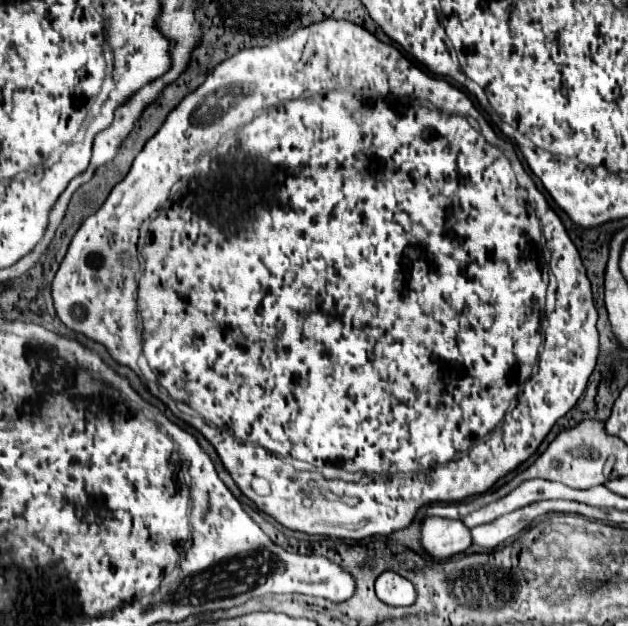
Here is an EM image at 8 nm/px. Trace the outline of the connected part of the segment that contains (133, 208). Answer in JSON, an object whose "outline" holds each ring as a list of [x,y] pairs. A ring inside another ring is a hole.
{"outline":[[[324,19],[324,21],[318,21],[318,23],[312,23],[312,25],[308,25],[308,27],[302,27],[302,29],[298,29],[298,31],[294,31],[294,33],[292,33],[292,35],[290,35],[290,37],[284,37],[284,39],[280,39],[280,41],[274,41],[274,43],[270,43],[270,45],[266,45],[266,47],[252,47],[252,49],[244,49],[244,51],[240,51],[240,53],[236,53],[236,55],[232,55],[232,57],[228,57],[228,59],[226,59],[226,61],[222,61],[222,63],[220,63],[220,65],[216,65],[216,67],[214,67],[214,71],[212,71],[212,73],[210,73],[210,75],[208,75],[208,77],[206,77],[206,81],[204,81],[204,83],[202,83],[202,85],[200,85],[200,87],[198,87],[198,89],[196,89],[196,91],[194,91],[194,93],[190,93],[190,95],[186,95],[186,97],[184,97],[184,99],[182,99],[182,103],[180,103],[180,105],[178,105],[178,107],[176,107],[176,109],[174,109],[174,111],[170,111],[170,115],[168,115],[168,117],[166,117],[166,121],[164,121],[164,123],[162,123],[162,127],[160,127],[160,131],[158,131],[158,133],[156,133],[156,135],[154,135],[154,137],[152,137],[152,139],[150,139],[150,141],[148,141],[148,143],[146,143],[146,145],[144,145],[144,149],[142,149],[142,151],[140,151],[140,153],[138,153],[138,157],[136,157],[136,159],[134,159],[134,163],[132,163],[132,169],[130,169],[130,171],[128,171],[128,175],[126,175],[126,177],[124,177],[124,181],[120,181],[120,183],[118,183],[118,185],[116,185],[116,187],[114,187],[114,189],[112,189],[112,191],[110,191],[110,195],[108,195],[108,199],[106,199],[106,201],[104,201],[104,205],[102,205],[102,207],[100,207],[100,209],[98,209],[98,211],[96,211],[96,213],[94,213],[94,215],[90,215],[90,217],[88,217],[88,219],[86,219],[86,221],[84,221],[84,223],[82,223],[82,225],[80,225],[80,229],[78,229],[78,231],[76,231],[76,235],[74,235],[74,239],[72,239],[72,243],[70,243],[70,247],[68,247],[68,253],[66,253],[66,257],[64,257],[64,261],[62,261],[62,263],[60,263],[60,269],[58,269],[58,273],[56,273],[56,277],[54,277],[54,281],[52,281],[52,299],[54,299],[54,307],[56,307],[56,313],[58,313],[58,317],[60,317],[60,319],[62,319],[62,323],[64,323],[64,325],[66,325],[66,327],[68,327],[68,329],[72,329],[72,331],[76,331],[76,333],[84,333],[84,335],[86,335],[86,337],[90,337],[90,339],[94,339],[94,341],[98,341],[98,343],[102,343],[102,345],[106,345],[106,347],[108,347],[108,351],[110,351],[110,355],[112,355],[112,357],[114,357],[114,359],[116,359],[116,361],[118,361],[118,363],[122,363],[122,365],[128,365],[128,367],[130,367],[130,369],[136,369],[136,371],[138,371],[138,357],[140,357],[140,353],[142,353],[142,338],[143,338],[143,346],[144,346],[144,355],[146,355],[146,359],[148,359],[148,363],[150,363],[150,367],[152,367],[152,371],[154,371],[154,369],[156,369],[156,375],[158,375],[158,383],[160,383],[160,385],[162,385],[162,387],[164,387],[164,389],[166,389],[166,391],[168,391],[168,395],[170,395],[170,397],[172,397],[172,399],[162,399],[162,401],[164,401],[164,403],[166,403],[166,405],[168,405],[168,407],[170,407],[170,409],[172,409],[172,411],[174,411],[174,415],[178,415],[178,417],[180,417],[180,419],[184,419],[184,421],[186,421],[186,423],[190,423],[190,425],[192,425],[192,427],[196,427],[196,429],[198,429],[198,431],[200,431],[200,433],[202,433],[202,435],[204,435],[204,437],[206,437],[206,439],[208,439],[208,441],[210,441],[210,443],[212,443],[212,445],[214,445],[214,447],[216,447],[216,451],[218,451],[218,455],[220,455],[220,459],[222,459],[222,463],[224,463],[224,467],[226,467],[226,471],[228,471],[228,473],[230,473],[230,475],[232,475],[232,479],[234,479],[234,481],[236,481],[236,485],[238,485],[238,487],[240,487],[240,489],[242,489],[242,493],[244,493],[244,495],[246,495],[246,497],[250,497],[250,499],[252,499],[252,501],[254,501],[254,503],[256,503],[256,505],[258,505],[258,509],[260,509],[260,511],[264,511],[264,513],[268,513],[268,515],[272,515],[272,517],[274,517],[274,519],[276,519],[276,521],[278,521],[278,523],[280,523],[280,525],[284,525],[284,527],[288,527],[288,529],[292,529],[292,531],[300,531],[300,533],[306,533],[306,535],[318,535],[318,537],[328,537],[328,539],[348,539],[348,541],[360,541],[360,539],[366,539],[366,537],[374,537],[374,535],[382,535],[382,537],[386,537],[386,535],[390,535],[390,533],[392,533],[392,531],[398,531],[398,529],[404,529],[404,527],[408,527],[408,525],[410,525],[410,521],[412,521],[412,519],[414,519],[414,515],[416,515],[416,511],[418,511],[418,509],[420,509],[420,507],[422,507],[422,505],[428,505],[428,503],[436,503],[436,501],[460,501],[460,499],[466,499],[466,497],[472,497],[472,495],[478,495],[478,493],[484,493],[484,491],[488,491],[488,489],[490,489],[490,487],[492,487],[492,485],[494,485],[494,483],[496,483],[496,481],[498,481],[498,479],[500,479],[500,477],[504,477],[504,475],[508,475],[508,473],[510,473],[510,471],[514,471],[514,469],[516,469],[516,467],[518,467],[518,465],[520,465],[520,463],[524,463],[524,461],[526,461],[526,459],[528,459],[528,457],[530,457],[530,455],[532,455],[532,453],[534,453],[534,451],[536,451],[536,449],[538,449],[538,445],[540,445],[540,443],[542,443],[542,441],[544,441],[544,437],[546,437],[546,435],[548,435],[548,431],[550,431],[550,429],[552,429],[552,427],[554,427],[554,423],[556,423],[556,421],[558,421],[558,419],[560,419],[560,417],[564,417],[564,415],[566,415],[566,413],[568,413],[568,411],[570,411],[570,409],[572,409],[572,407],[574,407],[574,405],[576,405],[576,401],[578,401],[578,399],[580,399],[580,395],[582,395],[582,393],[584,393],[584,389],[586,389],[586,383],[588,383],[588,377],[590,377],[590,373],[592,373],[592,371],[594,371],[594,365],[596,365],[596,357],[598,357],[598,331],[596,331],[596,319],[598,319],[598,313],[596,313],[596,307],[594,307],[594,301],[592,301],[592,291],[590,291],[590,281],[588,281],[588,277],[586,277],[586,269],[584,269],[584,265],[582,265],[582,261],[580,261],[580,255],[578,255],[578,249],[576,249],[576,247],[574,247],[574,243],[572,243],[572,241],[570,241],[570,237],[568,237],[568,233],[566,233],[566,229],[564,229],[564,225],[562,225],[562,221],[560,221],[560,217],[558,217],[558,215],[556,215],[556,213],[554,213],[554,211],[552,211],[552,209],[550,209],[550,207],[546,207],[546,209],[544,209],[544,211],[542,211],[542,213],[540,213],[540,219],[539,219],[539,217],[538,217],[538,215],[536,215],[536,211],[535,211],[535,210],[534,210],[534,207],[533,207],[533,206],[532,206],[532,203],[530,203],[530,202],[529,202],[529,201],[528,201],[528,191],[527,191],[527,190],[526,190],[526,189],[536,189],[536,187],[530,187],[530,185],[534,185],[534,181],[533,181],[533,180],[532,180],[532,178],[531,178],[531,177],[530,177],[530,176],[529,176],[529,175],[528,175],[528,174],[527,174],[527,172],[526,172],[526,171],[525,171],[525,169],[524,169],[524,167],[522,167],[522,163],[520,163],[520,161],[518,161],[518,157],[516,157],[516,153],[514,153],[514,147],[512,147],[512,143],[510,143],[510,141],[502,141],[502,139],[498,139],[498,137],[496,137],[496,135],[494,135],[494,131],[492,131],[492,129],[490,129],[490,125],[484,125],[484,123],[482,123],[482,133],[484,133],[484,135],[486,135],[486,137],[488,137],[488,141],[490,141],[490,143],[488,143],[488,141],[486,141],[486,139],[484,139],[484,135],[482,135],[482,133],[480,133],[480,131],[476,131],[476,129],[474,129],[474,127],[472,127],[472,125],[470,125],[470,123],[468,123],[468,121],[466,121],[466,117],[464,117],[464,115],[472,115],[472,117],[476,117],[476,119],[482,119],[482,117],[480,117],[480,113],[478,113],[478,111],[476,111],[476,107],[474,107],[474,105],[472,105],[472,101],[470,101],[470,99],[468,99],[468,95],[466,95],[466,93],[464,93],[464,91],[460,91],[460,89],[458,89],[458,87],[454,87],[454,85],[450,85],[450,83],[448,83],[448,81],[444,81],[444,79],[434,79],[434,77],[430,77],[430,75],[428,75],[428,73],[424,73],[424,71],[422,71],[422,69],[420,69],[420,67],[416,67],[416,65],[414,65],[414,63],[412,63],[412,61],[410,61],[410,59],[408,59],[408,57],[406,57],[406,55],[402,55],[402,53],[400,53],[400,51],[398,51],[398,49],[396,49],[396,47],[394,47],[394,45],[386,45],[386,43],[382,43],[382,41],[378,41],[378,39],[376,39],[376,37],[374,37],[374,35],[372,35],[372,33],[368,33],[368,31],[366,31],[366,29],[364,29],[364,27],[360,27],[360,25],[354,25],[354,23],[350,23],[350,21],[336,21],[336,19]],[[194,199],[216,199],[216,219],[214,219],[214,201],[194,201]],[[543,239],[545,239],[545,241],[548,241],[548,249],[550,249],[550,253],[552,253],[552,259],[550,259],[550,271],[551,271],[551,272],[552,272],[552,273],[554,273],[554,277],[556,277],[556,281],[558,281],[558,289],[556,289],[556,307],[554,307],[554,311],[552,311],[552,313],[548,313],[548,317],[546,317],[546,319],[548,319],[548,327],[546,327],[546,329],[545,329],[545,332],[544,332],[544,334],[545,334],[545,335],[544,335],[544,339],[543,339],[543,336],[542,336],[542,334],[541,334],[541,332],[540,332],[540,327],[541,327],[541,322],[542,322],[542,320],[543,320],[543,319],[544,319],[544,317],[545,317],[545,302],[546,302],[546,285],[548,285],[548,269],[546,269],[546,263],[544,263],[544,257],[542,257],[542,245],[540,245],[540,241],[542,241],[542,240],[543,240]],[[543,340],[544,340],[544,349],[542,349],[542,353],[540,353],[540,361],[538,361],[538,367],[534,367],[534,365],[536,365],[536,355],[538,355],[538,347],[540,347],[540,346],[541,346],[541,345],[542,345],[542,343],[543,343]],[[514,397],[516,397],[516,405],[514,405],[514,407],[512,407],[512,411],[510,411],[510,401],[512,401],[512,399],[514,399]],[[180,403],[186,403],[186,405],[188,405],[188,411],[190,411],[190,413],[184,413],[184,411],[182,411],[182,409],[180,409],[180,407],[182,407],[182,405],[180,405]],[[258,477],[262,477],[262,479],[266,479],[266,481],[268,481],[268,483],[270,483],[270,493],[268,493],[268,495],[258,495],[258,493],[256,493],[256,491],[254,491],[254,489],[252,489],[252,481],[254,481],[254,479],[258,479]]]}

